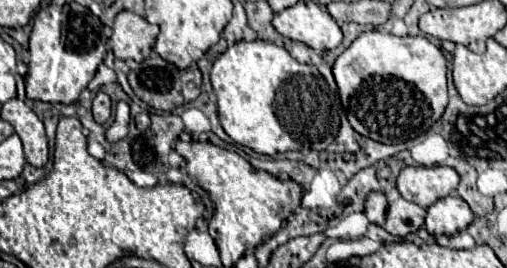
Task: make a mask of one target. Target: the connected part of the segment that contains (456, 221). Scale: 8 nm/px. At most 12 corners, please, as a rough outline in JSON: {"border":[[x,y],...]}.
{"border":[[460,197],[428,207],[426,231],[454,235],[474,221]]}

